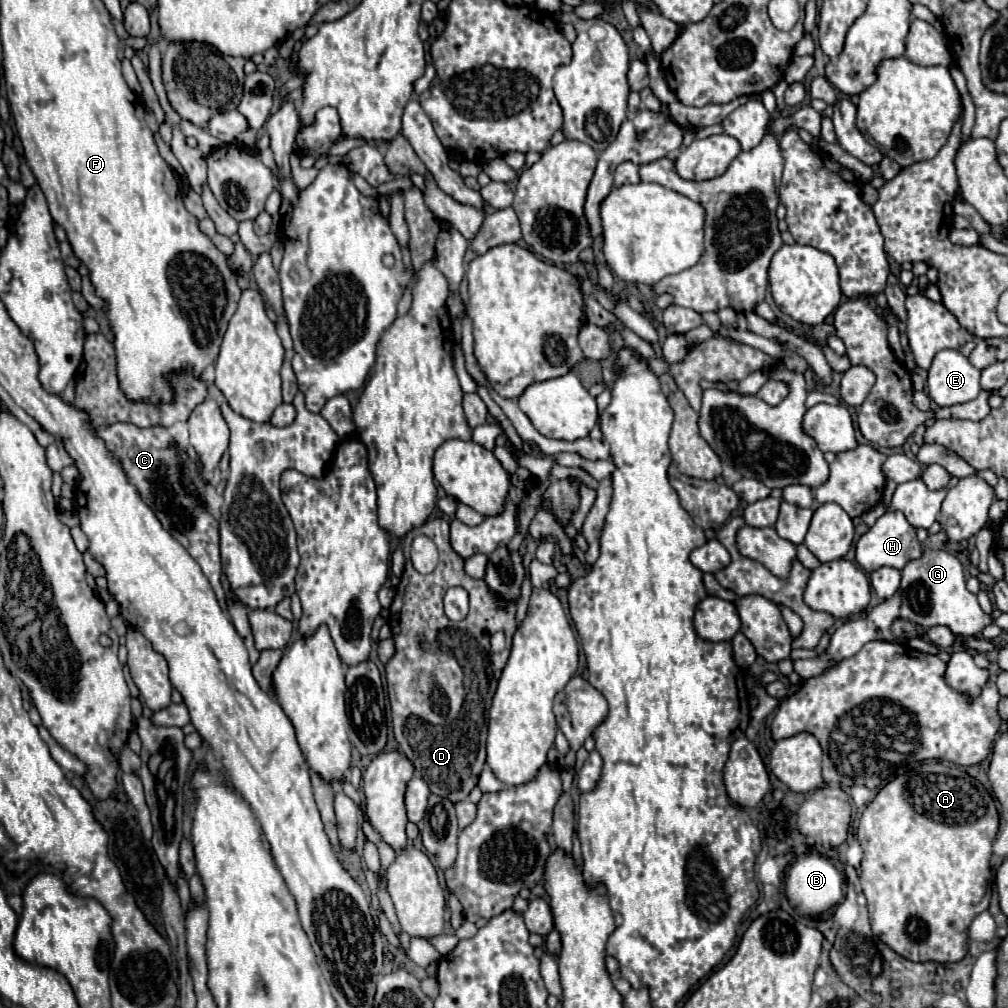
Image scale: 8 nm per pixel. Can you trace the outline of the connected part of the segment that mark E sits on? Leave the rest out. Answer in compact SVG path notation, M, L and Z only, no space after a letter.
M952 349L936 353L928 371L928 395L940 405L958 405L976 399L980 393L980 371L970 361Z

